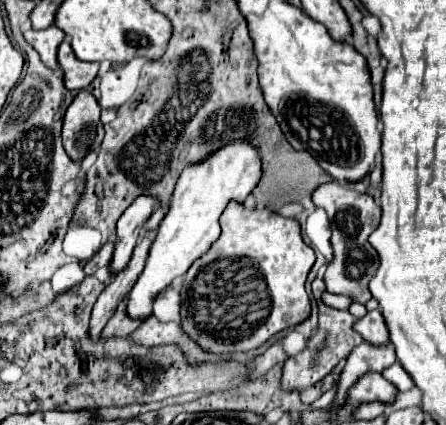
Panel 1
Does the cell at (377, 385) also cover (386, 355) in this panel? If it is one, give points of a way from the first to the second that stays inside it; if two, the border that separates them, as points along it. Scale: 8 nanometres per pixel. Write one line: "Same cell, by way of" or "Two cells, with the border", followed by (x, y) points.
Two cells, with the border (351, 404), (349, 390), (354, 386), (354, 383), (358, 382), (358, 379), (361, 379), (366, 373), (376, 372), (382, 374)

